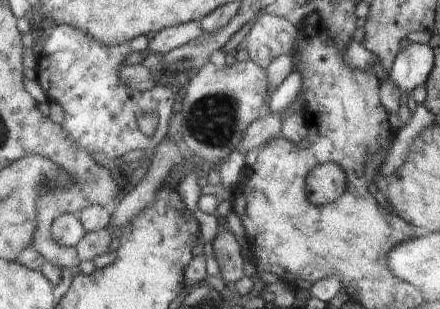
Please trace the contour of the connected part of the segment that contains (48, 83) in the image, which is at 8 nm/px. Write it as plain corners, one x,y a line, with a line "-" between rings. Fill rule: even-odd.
58,24
43,42
37,69
37,82
52,102
59,103
64,110
64,121
60,124
70,139
85,151
92,161
94,154
120,158
130,151
155,150
167,137
168,121
174,105
174,92
166,86
154,86
139,92
125,86
119,78
122,61
133,51
146,53
149,39
135,37
123,44
104,45
96,38
84,33
76,26
-
154,113
158,119
152,137
144,135
136,119
140,115

